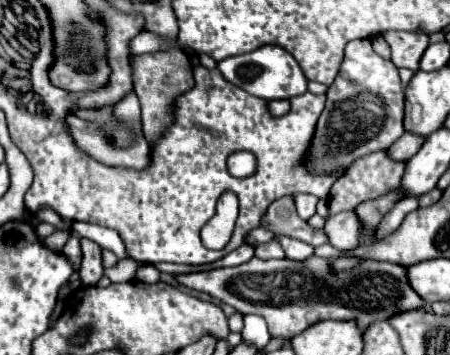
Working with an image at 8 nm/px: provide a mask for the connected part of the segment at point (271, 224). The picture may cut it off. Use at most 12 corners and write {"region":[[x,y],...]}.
{"region":[[293,195],[277,199],[263,227],[305,241],[327,243],[323,229],[299,219]]}

